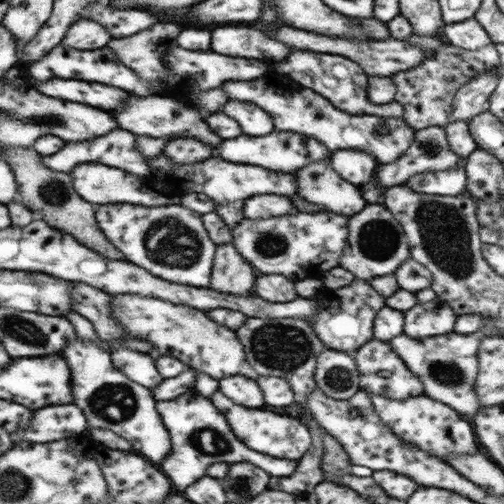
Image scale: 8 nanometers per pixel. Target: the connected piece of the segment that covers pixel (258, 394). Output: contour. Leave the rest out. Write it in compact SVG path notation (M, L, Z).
M240 374L227 376L219 380L219 391L233 400L236 404L246 408L265 408L265 400L258 383Z

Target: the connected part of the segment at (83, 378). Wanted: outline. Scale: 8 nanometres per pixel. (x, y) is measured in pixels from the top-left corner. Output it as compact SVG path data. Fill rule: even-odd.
M79 338L63 350L60 356L68 363L72 375L73 403L84 411L89 426L98 428L105 425L111 428L115 434L119 434L121 438L128 440L132 444L135 453L140 454L152 463L160 463L169 455L171 442L169 432L164 426L160 413L156 410L156 401L152 396L152 392L149 388L124 376L112 364L109 358L110 355L110 352L102 350L95 342L80 340Z

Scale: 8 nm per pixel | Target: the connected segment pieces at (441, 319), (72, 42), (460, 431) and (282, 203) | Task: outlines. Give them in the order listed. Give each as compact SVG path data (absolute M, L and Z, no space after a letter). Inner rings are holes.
M438 298L428 304L416 304L404 316L404 333L415 339L448 334L457 319L450 306Z
M78 18L68 29L66 36L62 38L62 44L70 46L70 48L78 48L78 50L86 50L86 48L99 49L110 42L108 34L109 32L106 32L98 22Z
M371 394L375 413L380 420L404 443L417 446L432 456L446 460L448 454L476 454L476 436L472 424L462 420L450 406L438 403L429 396L409 396L406 400L394 400L393 397Z
M274 194L258 195L250 197L243 206L244 218L263 219L274 216L286 216L296 213L296 206L292 204L290 198L284 196L274 196Z

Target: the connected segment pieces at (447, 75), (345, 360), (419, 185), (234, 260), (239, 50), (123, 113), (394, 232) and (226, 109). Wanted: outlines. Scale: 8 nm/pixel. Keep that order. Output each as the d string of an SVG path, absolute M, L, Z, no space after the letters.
M492 42L478 50L445 44L429 59L393 74L391 80L396 85L393 102L403 106L402 117L415 131L432 126L445 127L448 124L448 115L453 111L453 100L458 89L475 76L499 64L499 52Z
M326 349L317 358L315 370L317 388L336 400L348 400L362 390L359 370L351 353Z
M448 168L440 172L428 172L412 176L406 186L412 192L423 195L459 197L466 194L465 168Z
M232 243L217 245L209 286L212 290L247 296L253 293L256 279L250 263Z
M224 26L212 32L212 50L224 56L280 62L294 48L266 38L262 32L244 26Z
M152 95L147 97L131 96L131 100L127 100L119 110L114 110L112 114L116 114L118 126L120 129L132 132L134 135L146 135L151 137L162 137L177 135L178 137L195 138L205 142L214 150L212 157L219 156L219 144L222 144L223 138L219 137L215 132L210 130L208 123L203 119L196 109L186 106L173 96Z
M366 205L350 217L347 245L339 260L339 266L351 272L356 279L369 281L371 278L392 275L402 262L408 260L410 247L402 226L384 206Z
M228 100L220 110L236 120L246 136L264 136L275 129L272 117L254 102Z

